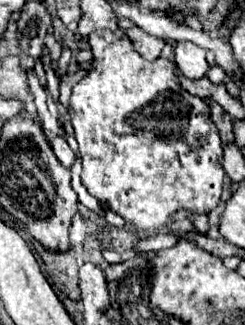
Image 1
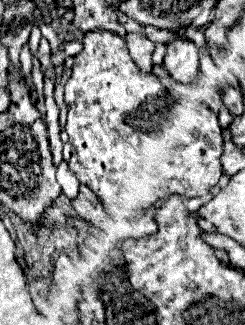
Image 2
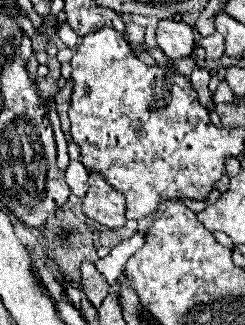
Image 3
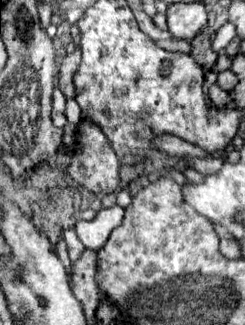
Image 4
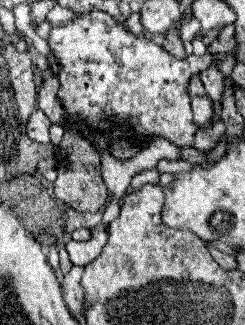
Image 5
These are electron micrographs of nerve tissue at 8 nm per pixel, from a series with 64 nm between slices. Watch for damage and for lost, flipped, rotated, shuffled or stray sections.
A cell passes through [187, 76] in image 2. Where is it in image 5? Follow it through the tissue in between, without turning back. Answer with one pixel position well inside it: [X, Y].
[159, 16]

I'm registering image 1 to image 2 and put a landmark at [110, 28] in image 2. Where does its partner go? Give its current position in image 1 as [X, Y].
[113, 31]

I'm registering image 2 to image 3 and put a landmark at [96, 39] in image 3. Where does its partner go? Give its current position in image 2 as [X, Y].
[98, 39]

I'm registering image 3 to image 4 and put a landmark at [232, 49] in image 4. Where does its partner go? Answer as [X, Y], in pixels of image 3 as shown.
[220, 61]

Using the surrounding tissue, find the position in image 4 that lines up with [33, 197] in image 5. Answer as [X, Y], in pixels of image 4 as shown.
[42, 179]

